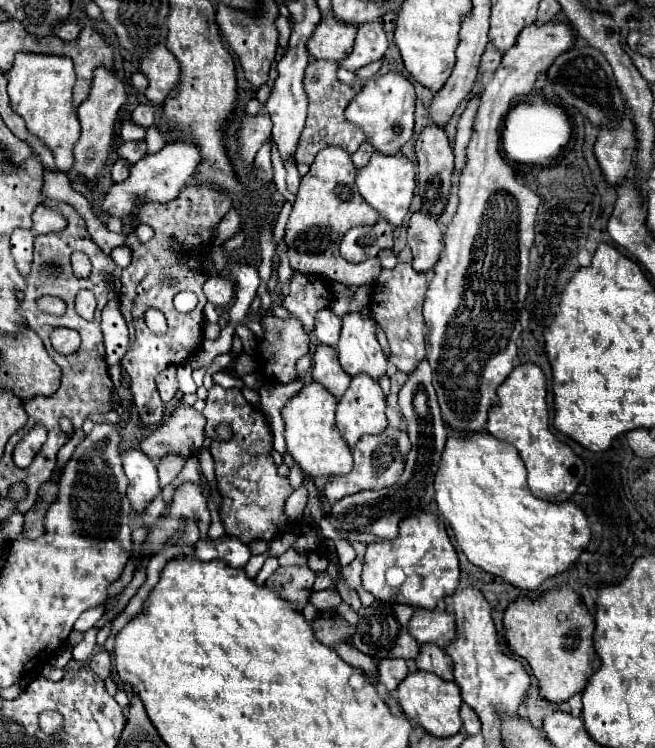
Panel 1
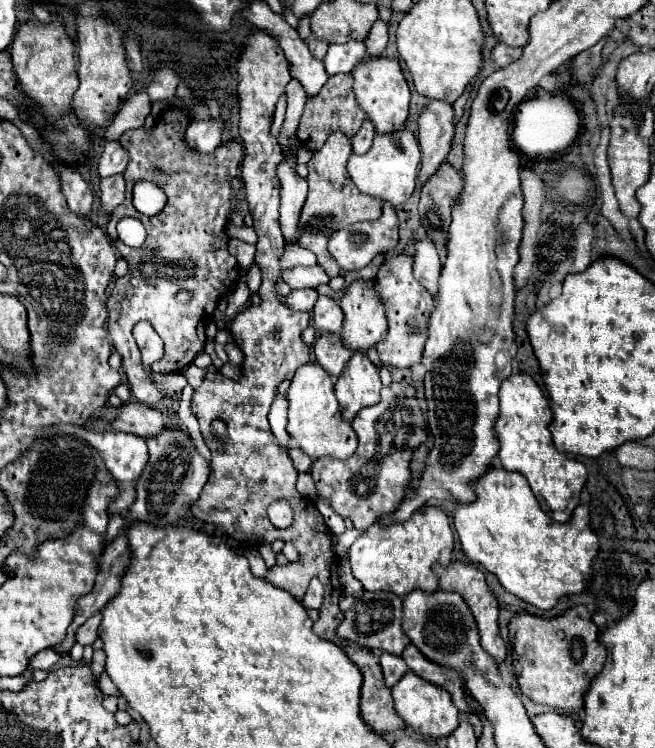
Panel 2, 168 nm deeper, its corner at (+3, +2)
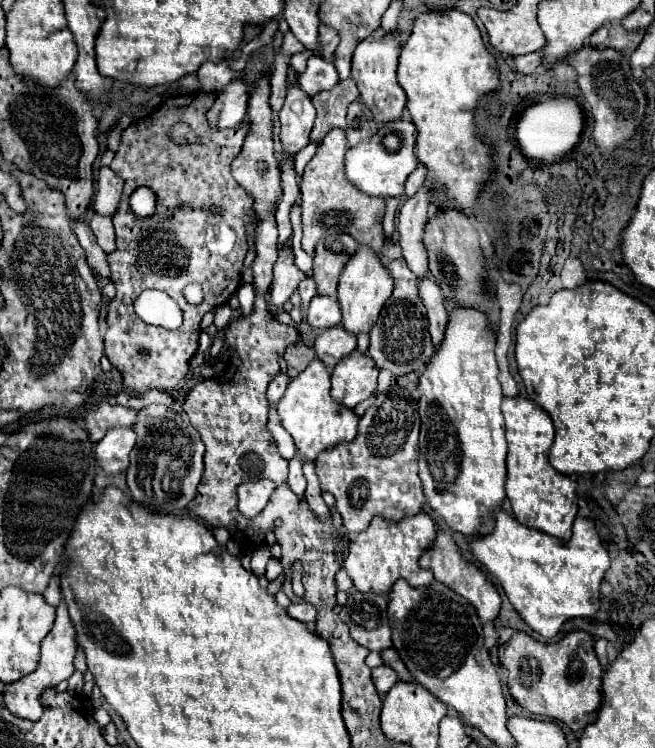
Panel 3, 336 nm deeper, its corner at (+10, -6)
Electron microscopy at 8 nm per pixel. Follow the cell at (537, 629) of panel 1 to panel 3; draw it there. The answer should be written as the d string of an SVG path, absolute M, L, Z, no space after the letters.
M576 630L556 644L540 644L532 642L524 632L514 632L512 638L502 644L498 656L500 664L508 670L508 688L516 704L536 716L558 720L572 732L580 732L596 722L596 712L602 702L602 668L590 634Z

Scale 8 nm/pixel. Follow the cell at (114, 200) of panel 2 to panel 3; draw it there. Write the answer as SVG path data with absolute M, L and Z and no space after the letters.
M94 214L94 218L90 220L90 228L96 236L96 242L100 244L100 248L110 254L116 250L116 244L114 244L114 226L112 226L112 220L108 216L98 216Z

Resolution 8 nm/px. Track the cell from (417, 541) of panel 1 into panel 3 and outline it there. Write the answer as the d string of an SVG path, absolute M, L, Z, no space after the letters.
M420 512L412 518L404 518L398 522L384 520L382 516L374 516L368 530L352 538L350 552L344 560L344 568L348 570L354 586L360 592L386 596L398 578L404 578L414 588L428 586L434 580L434 576L430 570L420 568L418 558L426 548L430 548L434 538L436 538L436 524L432 516L426 512Z

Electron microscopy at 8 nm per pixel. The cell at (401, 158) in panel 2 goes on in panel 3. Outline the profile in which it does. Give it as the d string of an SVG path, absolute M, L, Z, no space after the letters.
M398 118L390 124L382 124L372 140L358 144L356 148L348 148L346 152L346 176L348 180L370 196L404 196L404 182L416 170L418 160L414 156L416 144L416 126L410 120Z

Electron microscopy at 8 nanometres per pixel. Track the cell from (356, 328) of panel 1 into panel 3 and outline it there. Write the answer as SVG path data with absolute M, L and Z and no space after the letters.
M362 244L356 250L358 250L356 256L352 256L352 260L348 260L348 264L344 266L344 272L340 274L340 280L338 280L338 302L342 308L342 326L352 334L370 332L370 328L378 320L378 314L380 314L384 302L388 300L388 296L392 294L392 288L394 288L392 276L388 276L388 270L382 264L380 256L376 256L376 252L372 252L372 248L362 248Z

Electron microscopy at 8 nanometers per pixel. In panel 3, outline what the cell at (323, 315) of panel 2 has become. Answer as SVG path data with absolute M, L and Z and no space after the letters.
M314 296L312 302L310 302L306 320L316 330L332 328L334 324L340 324L342 322L342 312L340 312L338 300L332 298L332 296Z

